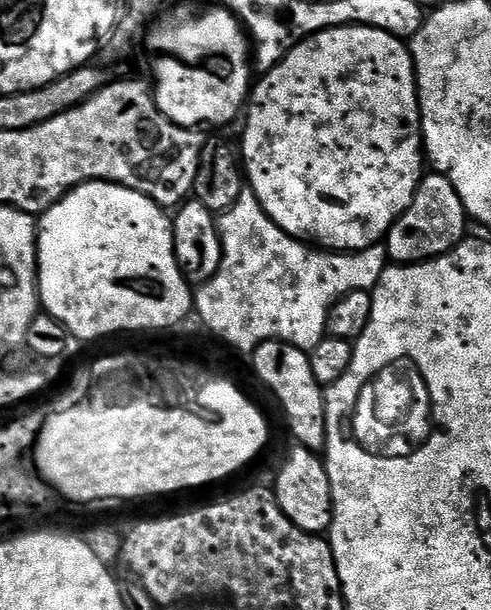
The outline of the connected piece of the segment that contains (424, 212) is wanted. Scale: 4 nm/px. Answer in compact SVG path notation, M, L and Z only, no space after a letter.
M437 173L423 174L422 184L416 189L412 205L394 222L384 240L386 254L395 264L426 263L446 255L467 238L468 216L452 181Z

